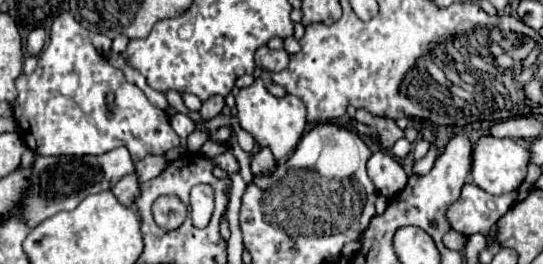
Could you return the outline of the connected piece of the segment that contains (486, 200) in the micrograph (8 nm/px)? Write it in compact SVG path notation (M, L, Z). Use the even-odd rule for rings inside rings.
M465 184L459 200L449 206L449 222L453 230L465 236L487 236L489 228L513 206L515 194L517 192L493 196L475 184Z

